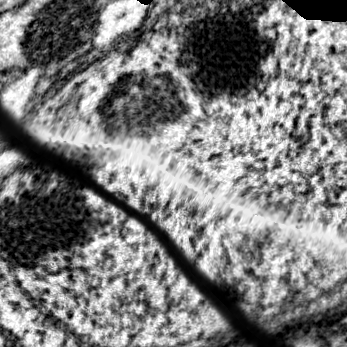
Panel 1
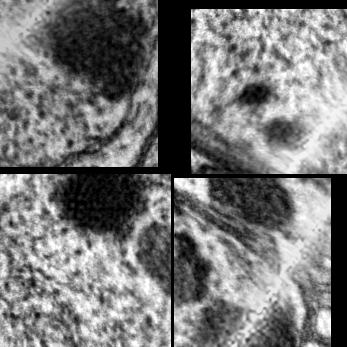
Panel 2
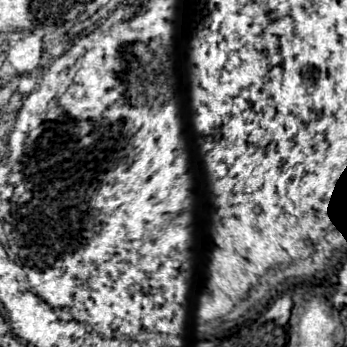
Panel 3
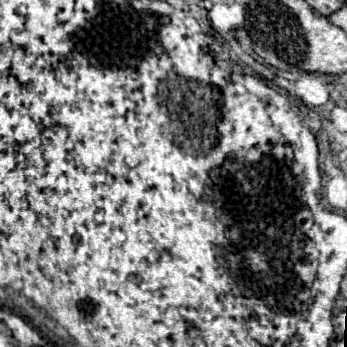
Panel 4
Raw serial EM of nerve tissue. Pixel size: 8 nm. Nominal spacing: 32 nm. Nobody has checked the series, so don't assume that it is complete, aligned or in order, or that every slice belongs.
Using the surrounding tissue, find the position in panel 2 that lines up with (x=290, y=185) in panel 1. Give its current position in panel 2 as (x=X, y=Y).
(x=28, y=311)

